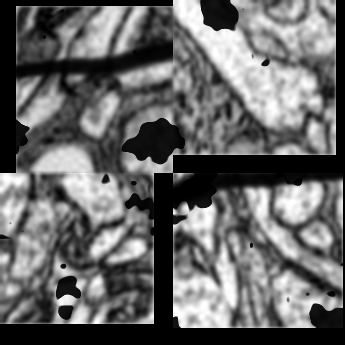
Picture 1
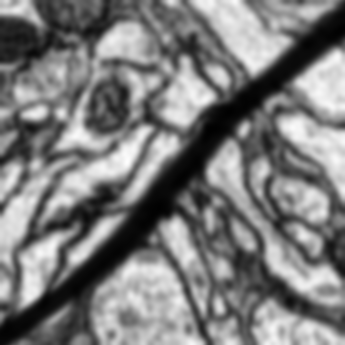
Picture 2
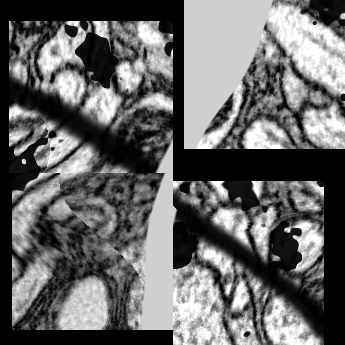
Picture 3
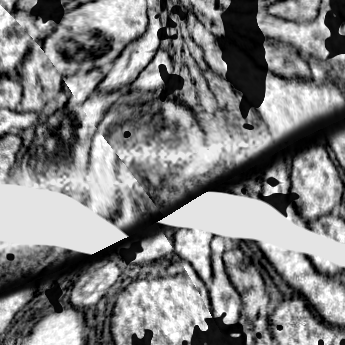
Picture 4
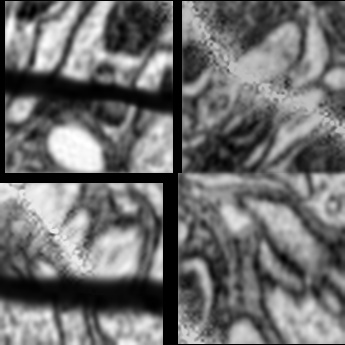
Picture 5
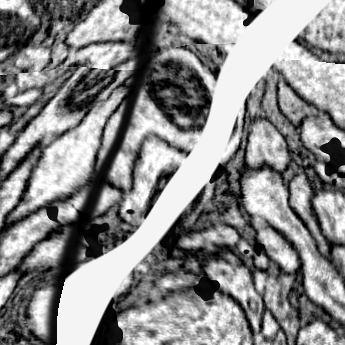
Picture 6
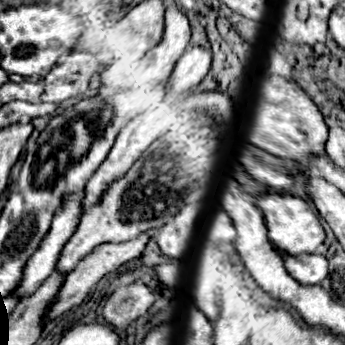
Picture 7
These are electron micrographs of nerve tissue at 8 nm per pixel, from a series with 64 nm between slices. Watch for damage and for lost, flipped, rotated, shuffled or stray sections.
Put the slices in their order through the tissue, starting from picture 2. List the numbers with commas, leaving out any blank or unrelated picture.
2, 6, 3, 5, 7, 4, 1

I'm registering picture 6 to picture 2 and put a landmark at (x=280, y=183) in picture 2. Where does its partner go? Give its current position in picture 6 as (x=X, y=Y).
(x=320, y=198)

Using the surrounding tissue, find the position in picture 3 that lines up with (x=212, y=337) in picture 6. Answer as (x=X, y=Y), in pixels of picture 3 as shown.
(x=187, y=309)

